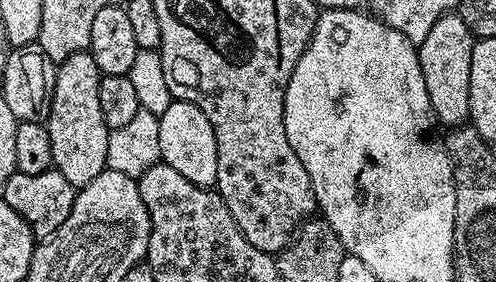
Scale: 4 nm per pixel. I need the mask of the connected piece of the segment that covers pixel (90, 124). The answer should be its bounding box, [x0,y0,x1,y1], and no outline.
[44,51,111,188]

